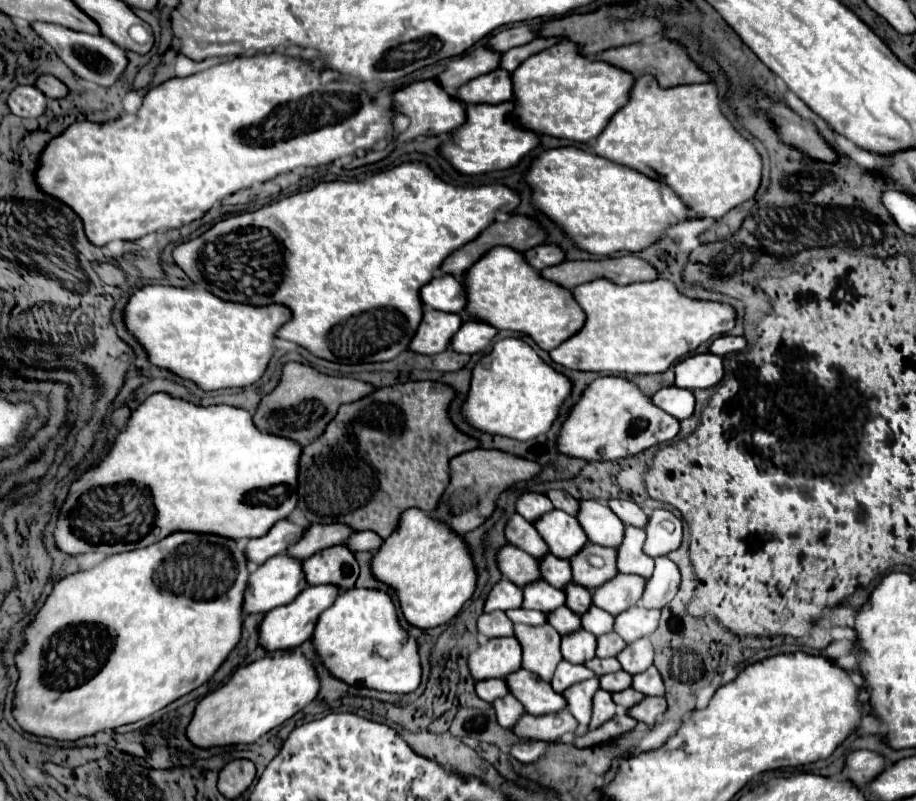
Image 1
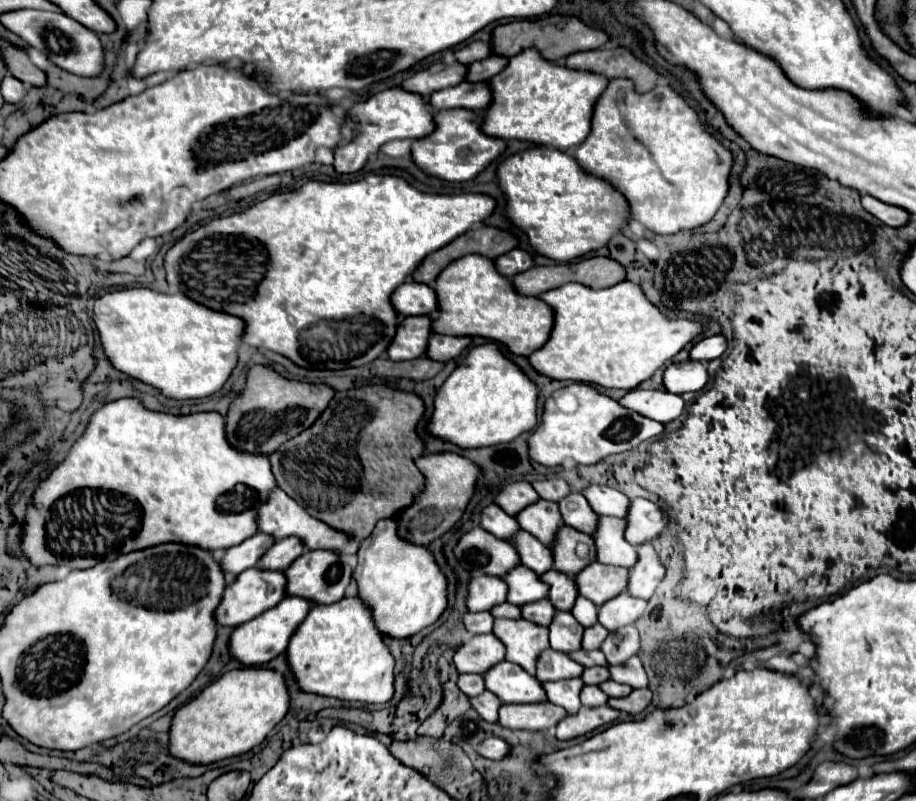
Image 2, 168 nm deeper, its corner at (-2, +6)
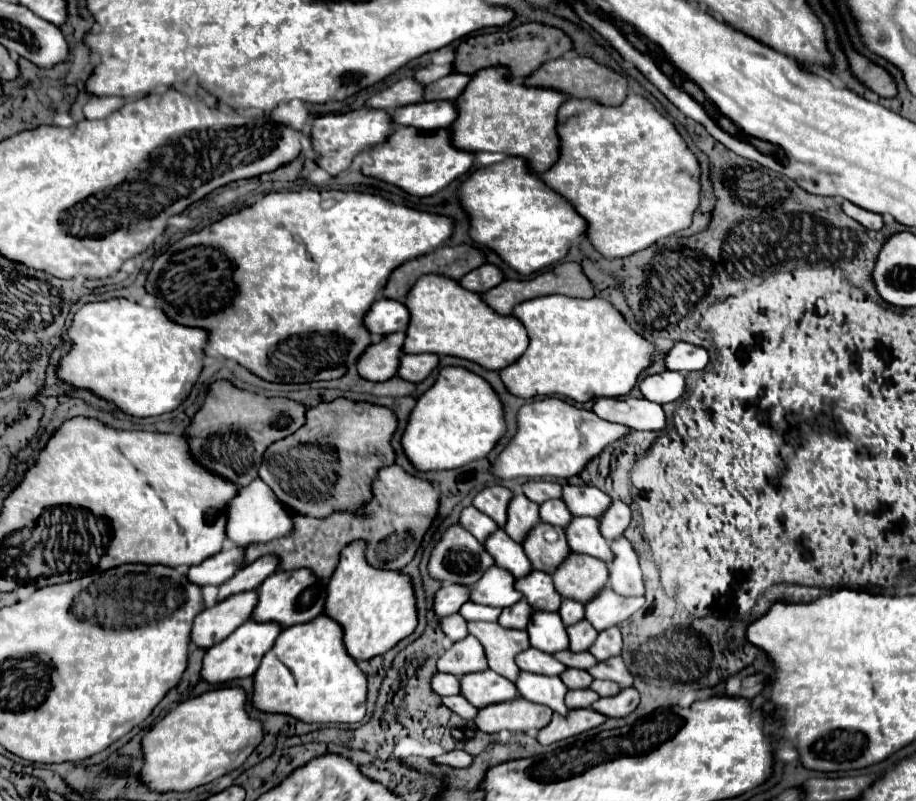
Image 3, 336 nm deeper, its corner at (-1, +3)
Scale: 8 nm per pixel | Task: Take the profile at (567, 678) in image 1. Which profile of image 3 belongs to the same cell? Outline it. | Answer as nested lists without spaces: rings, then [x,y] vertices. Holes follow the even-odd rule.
[[[527,649],[527,651],[523,651],[523,653],[519,653],[517,657],[515,657],[515,661],[517,661],[517,667],[521,669],[521,671],[531,671],[531,673],[543,673],[543,671],[547,671],[545,675],[561,675],[567,667],[563,665],[563,663],[559,663],[553,655],[549,655],[549,653],[543,653],[543,651],[539,651],[539,649]]]

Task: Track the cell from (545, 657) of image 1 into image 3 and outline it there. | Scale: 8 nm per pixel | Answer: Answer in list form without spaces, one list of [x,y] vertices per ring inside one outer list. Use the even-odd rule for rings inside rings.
[[[469,621],[467,631],[483,645],[489,669],[507,677],[509,681],[515,681],[519,675],[515,655],[531,647],[527,631],[505,629],[499,623],[483,623],[483,621]]]

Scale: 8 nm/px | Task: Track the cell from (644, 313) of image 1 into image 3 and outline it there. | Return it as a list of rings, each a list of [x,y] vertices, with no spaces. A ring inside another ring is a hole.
[[[547,295],[521,303],[511,311],[513,317],[523,321],[529,335],[529,347],[515,363],[499,371],[499,379],[505,389],[521,399],[531,397],[569,397],[577,403],[585,403],[599,397],[623,397],[627,395],[643,369],[651,365],[653,345],[639,337],[623,319],[623,315],[605,299],[573,299],[565,295]]]

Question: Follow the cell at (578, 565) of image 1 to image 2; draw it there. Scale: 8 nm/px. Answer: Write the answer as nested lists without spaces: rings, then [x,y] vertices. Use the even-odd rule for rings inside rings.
[[[562,526],[558,530],[556,544],[552,548],[552,552],[554,552],[554,568],[568,574],[570,578],[574,578],[580,570],[584,570],[584,566],[588,566],[588,562],[580,560],[576,556],[576,547],[579,544],[584,544],[584,542],[592,544],[592,558],[595,559],[596,549],[593,539],[584,532],[572,530],[570,526]]]

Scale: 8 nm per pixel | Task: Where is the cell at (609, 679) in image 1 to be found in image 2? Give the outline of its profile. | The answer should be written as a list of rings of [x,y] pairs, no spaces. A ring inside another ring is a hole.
[[[596,666],[596,668],[586,668],[584,670],[584,674],[582,674],[582,680],[586,682],[586,684],[602,684],[602,682],[606,682],[606,680],[610,680],[608,678],[608,666],[604,668],[604,666]]]

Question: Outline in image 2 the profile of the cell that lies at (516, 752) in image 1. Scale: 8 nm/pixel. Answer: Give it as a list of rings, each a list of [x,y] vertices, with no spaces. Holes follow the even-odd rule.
[[[488,738],[482,742],[482,748],[478,752],[490,760],[502,760],[502,758],[510,756],[510,750],[512,750],[512,746],[504,738]]]

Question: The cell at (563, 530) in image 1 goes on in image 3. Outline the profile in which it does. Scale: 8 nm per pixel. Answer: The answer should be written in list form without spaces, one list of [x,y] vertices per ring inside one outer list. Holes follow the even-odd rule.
[[[513,495],[511,505],[507,507],[507,525],[503,527],[507,531],[507,535],[513,541],[523,541],[525,535],[529,533],[529,529],[533,525],[537,525],[539,519],[539,505],[529,501],[523,495]]]

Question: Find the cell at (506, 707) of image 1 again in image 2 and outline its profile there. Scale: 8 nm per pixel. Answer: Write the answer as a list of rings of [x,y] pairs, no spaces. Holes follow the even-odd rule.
[[[486,690],[486,692],[482,692],[480,696],[470,698],[470,702],[472,702],[474,710],[476,710],[484,720],[496,722],[498,710],[500,710],[500,706],[502,706],[502,702],[500,702],[500,698],[496,698],[496,694],[492,694],[492,692]]]

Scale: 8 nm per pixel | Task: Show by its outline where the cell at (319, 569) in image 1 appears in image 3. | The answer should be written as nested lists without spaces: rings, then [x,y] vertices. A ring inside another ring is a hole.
[[[297,569],[297,571],[275,571],[271,577],[267,577],[259,587],[259,601],[251,613],[253,621],[273,621],[281,629],[287,629],[291,625],[309,623],[323,611],[325,603],[325,581],[317,579],[309,569]]]

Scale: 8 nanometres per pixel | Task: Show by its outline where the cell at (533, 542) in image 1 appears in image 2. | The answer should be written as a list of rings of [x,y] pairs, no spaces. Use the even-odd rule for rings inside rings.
[[[490,504],[482,510],[482,528],[504,540],[512,540],[516,532],[520,532],[520,524],[516,522],[516,518],[504,514],[504,510],[500,510],[500,506],[496,504]]]

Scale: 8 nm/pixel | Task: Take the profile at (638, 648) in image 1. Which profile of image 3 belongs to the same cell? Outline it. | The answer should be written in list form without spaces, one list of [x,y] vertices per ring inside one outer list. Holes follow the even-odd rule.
[[[611,627],[607,631],[601,631],[595,643],[591,645],[589,653],[597,657],[597,661],[605,661],[607,657],[615,657],[621,653],[623,641],[621,641],[621,631],[619,627]]]

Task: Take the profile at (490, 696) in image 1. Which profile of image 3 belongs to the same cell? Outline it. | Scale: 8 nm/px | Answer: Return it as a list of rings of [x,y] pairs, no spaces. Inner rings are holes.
[[[435,673],[431,677],[431,689],[435,689],[437,695],[457,695],[459,693],[459,679],[455,675],[443,675]]]

